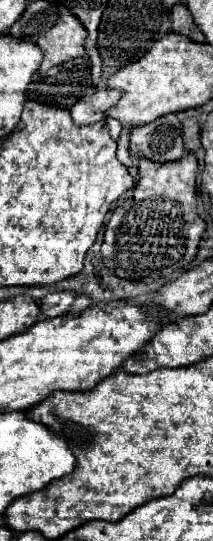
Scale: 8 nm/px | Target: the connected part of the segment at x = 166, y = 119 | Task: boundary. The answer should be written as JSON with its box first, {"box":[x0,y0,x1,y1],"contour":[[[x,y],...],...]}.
{"box":[130,115,186,163],"contour":[[[162,115],[160,119],[144,125],[144,127],[134,127],[130,131],[130,155],[136,157],[146,157],[156,163],[172,163],[178,161],[186,155],[184,145],[182,145],[182,123],[178,121],[176,115]]]}

